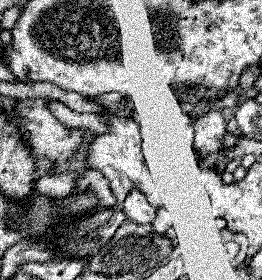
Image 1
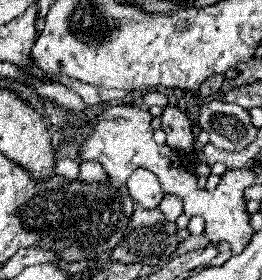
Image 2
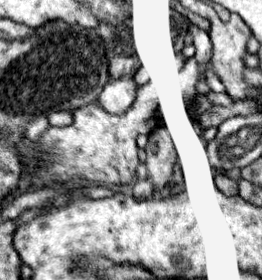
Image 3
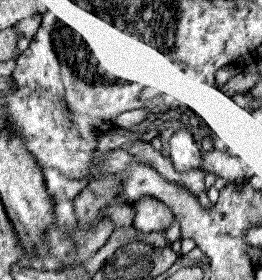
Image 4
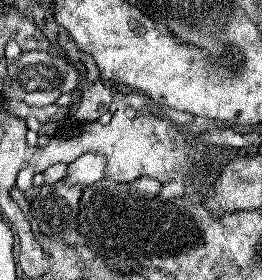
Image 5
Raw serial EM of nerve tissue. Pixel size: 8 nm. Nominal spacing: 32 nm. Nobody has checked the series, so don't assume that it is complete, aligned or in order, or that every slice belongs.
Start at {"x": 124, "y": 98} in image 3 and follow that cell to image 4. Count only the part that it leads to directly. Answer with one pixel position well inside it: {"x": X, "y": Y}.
{"x": 150, "y": 215}

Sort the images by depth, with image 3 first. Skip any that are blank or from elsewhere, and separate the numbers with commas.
3, 5, 2, 1, 4

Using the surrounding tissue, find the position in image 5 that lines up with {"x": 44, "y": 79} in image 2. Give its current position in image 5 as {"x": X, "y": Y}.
{"x": 243, "y": 133}

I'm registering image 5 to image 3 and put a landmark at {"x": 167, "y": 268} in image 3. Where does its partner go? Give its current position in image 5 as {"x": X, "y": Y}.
{"x": 152, "y": 28}

